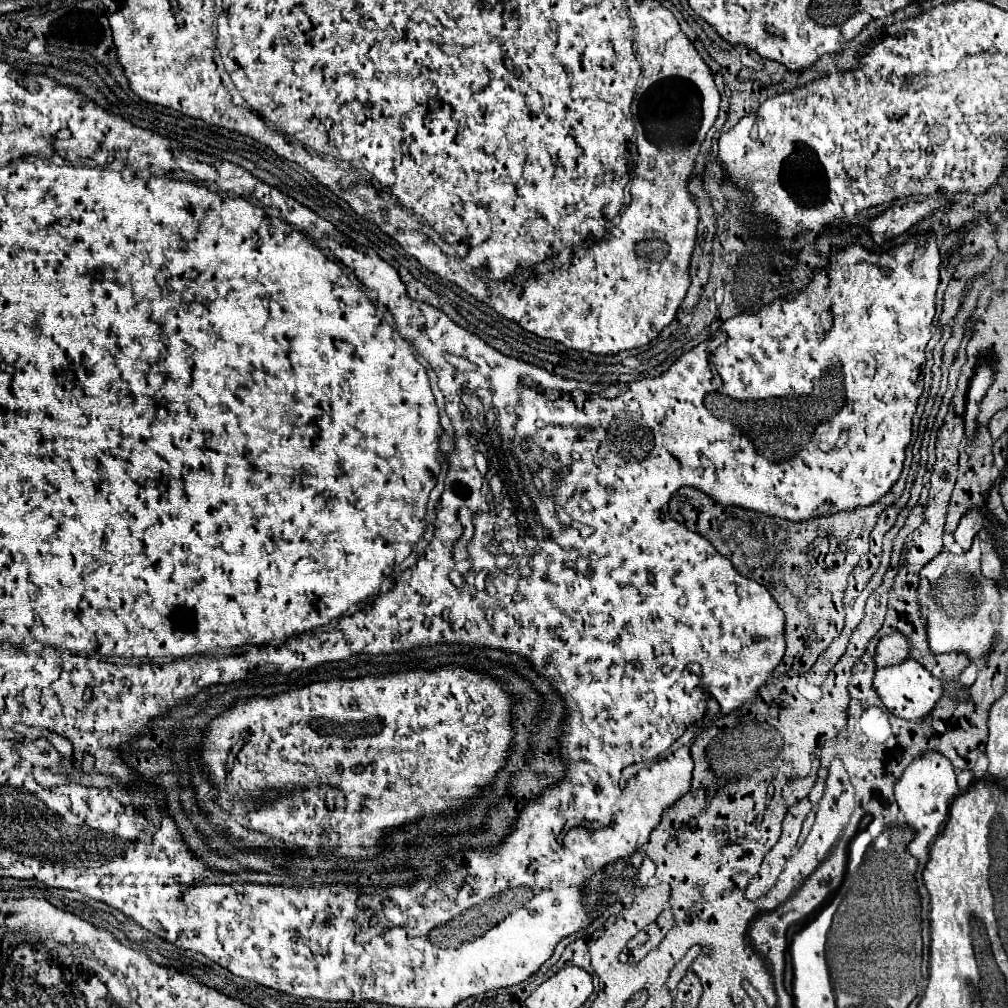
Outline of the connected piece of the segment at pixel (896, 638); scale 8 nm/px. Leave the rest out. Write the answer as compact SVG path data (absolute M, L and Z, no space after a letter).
M890 634L884 636L878 646L876 646L876 656L874 662L878 668L886 668L886 666L894 666L906 660L908 656L908 642L902 634Z

